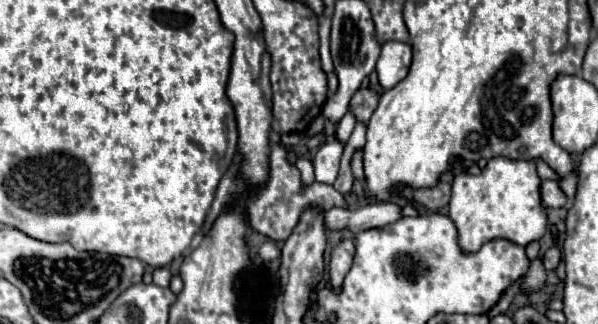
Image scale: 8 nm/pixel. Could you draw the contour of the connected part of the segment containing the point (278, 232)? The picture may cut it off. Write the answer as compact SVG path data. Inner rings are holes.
M272 144L272 154L270 154L270 180L264 188L258 190L256 196L252 196L248 200L248 222L254 230L258 230L260 234L280 242L286 240L290 236L290 232L294 230L294 226L298 224L300 214L304 212L306 206L318 206L322 210L330 210L334 206L344 206L344 196L340 192L334 190L334 186L330 184L320 184L314 182L312 186L308 186L302 192L300 186L300 172L296 166L288 164L286 160L286 150L280 144Z

